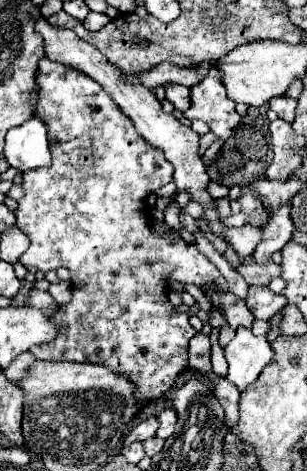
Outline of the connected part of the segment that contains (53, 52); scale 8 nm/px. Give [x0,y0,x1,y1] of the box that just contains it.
[34,17,226,237]

